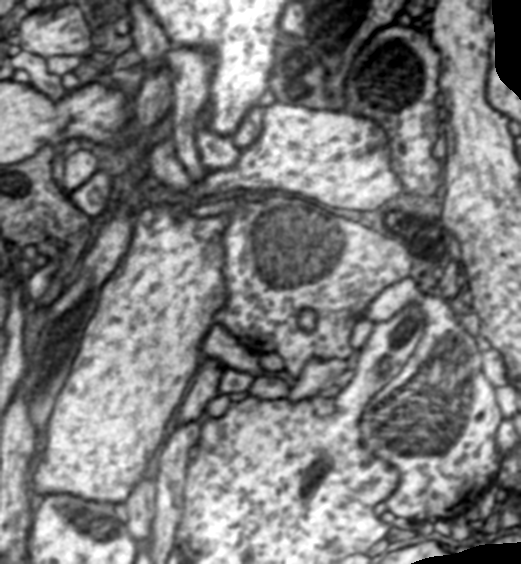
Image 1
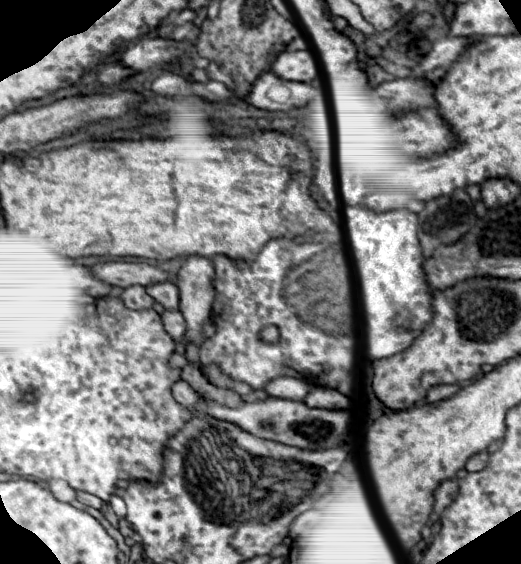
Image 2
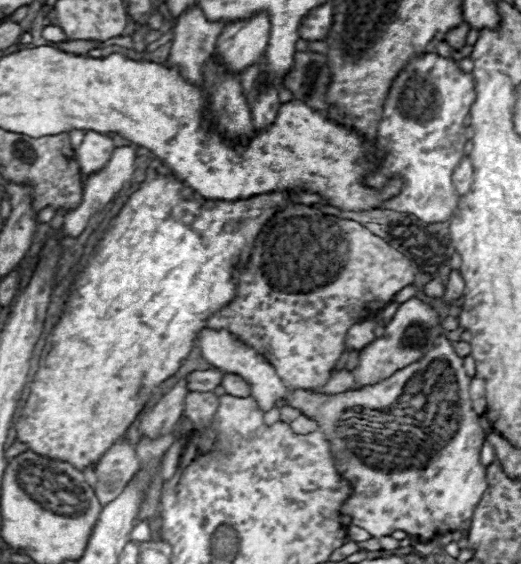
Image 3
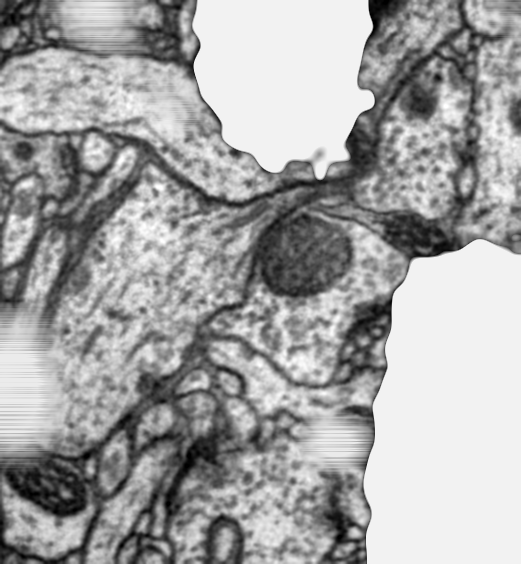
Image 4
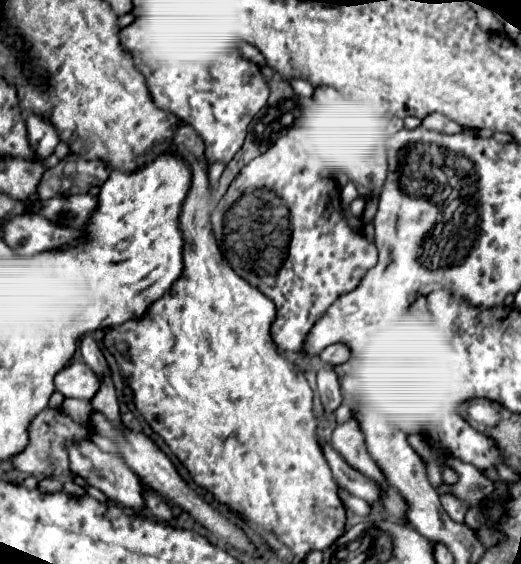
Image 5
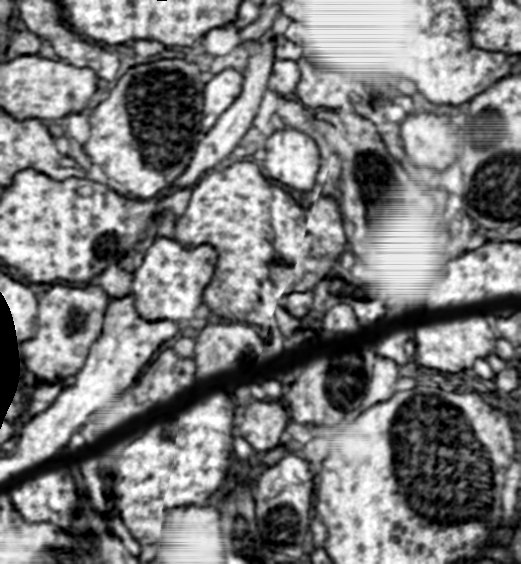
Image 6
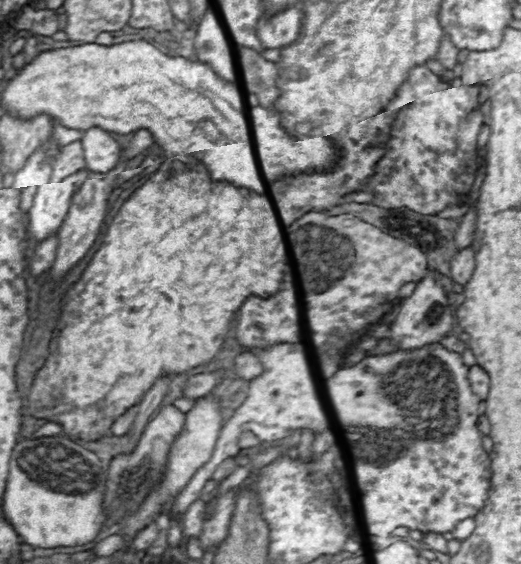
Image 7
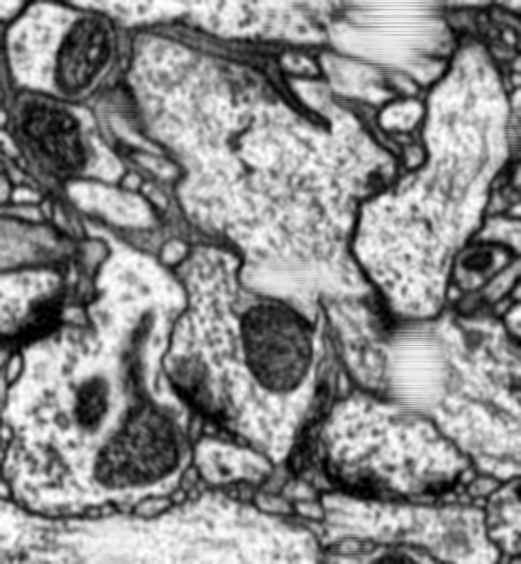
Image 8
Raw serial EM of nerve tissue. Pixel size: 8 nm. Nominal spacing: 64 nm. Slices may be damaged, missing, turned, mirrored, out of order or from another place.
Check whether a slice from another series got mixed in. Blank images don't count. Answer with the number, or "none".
6

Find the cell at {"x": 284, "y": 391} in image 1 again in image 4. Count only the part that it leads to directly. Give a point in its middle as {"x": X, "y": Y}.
{"x": 232, "y": 385}

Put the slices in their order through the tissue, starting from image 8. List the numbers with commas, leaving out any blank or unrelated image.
8, 7, 5, 4, 3, 2, 1

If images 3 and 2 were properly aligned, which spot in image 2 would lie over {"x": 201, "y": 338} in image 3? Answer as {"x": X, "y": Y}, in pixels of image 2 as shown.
{"x": 192, "y": 261}

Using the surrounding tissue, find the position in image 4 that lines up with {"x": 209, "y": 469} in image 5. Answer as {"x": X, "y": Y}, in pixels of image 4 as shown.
{"x": 68, "y": 307}

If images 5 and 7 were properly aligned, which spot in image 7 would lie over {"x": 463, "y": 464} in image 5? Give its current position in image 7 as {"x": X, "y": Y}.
{"x": 193, "y": 532}

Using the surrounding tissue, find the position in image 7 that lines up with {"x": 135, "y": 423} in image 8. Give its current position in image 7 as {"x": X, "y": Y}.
{"x": 390, "y": 401}

